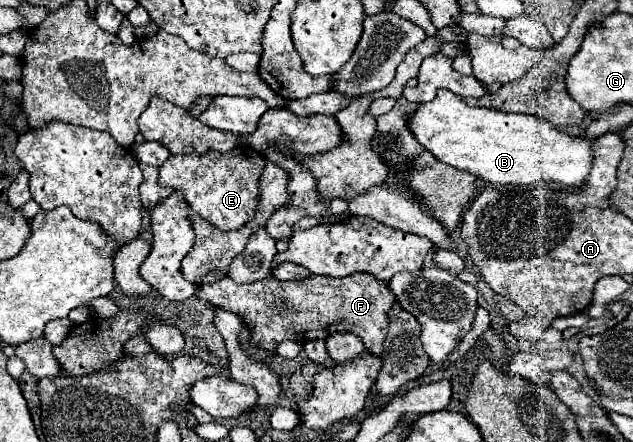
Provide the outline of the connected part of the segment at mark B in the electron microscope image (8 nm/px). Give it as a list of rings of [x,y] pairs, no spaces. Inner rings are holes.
[[[438,90],[436,100],[420,106],[416,116],[412,116],[412,132],[438,160],[468,170],[494,186],[518,186],[546,180],[566,188],[580,188],[586,180],[594,160],[594,140],[572,136],[532,114],[466,108],[466,116],[462,116],[464,102],[450,90]]]

